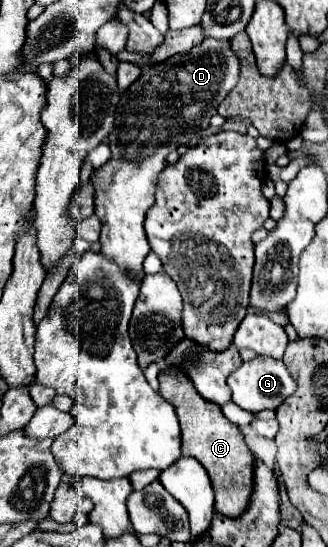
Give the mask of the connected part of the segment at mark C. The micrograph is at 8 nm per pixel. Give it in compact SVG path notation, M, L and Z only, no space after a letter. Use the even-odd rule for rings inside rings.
M164 369L158 375L160 395L174 405L180 431L182 431L182 455L194 457L208 471L212 487L214 487L214 509L224 517L240 517L250 505L250 497L254 493L254 455L248 449L240 429L230 423L216 403L202 399L186 375L176 369Z

